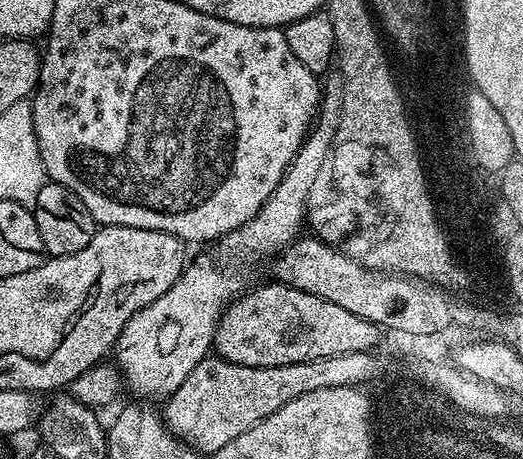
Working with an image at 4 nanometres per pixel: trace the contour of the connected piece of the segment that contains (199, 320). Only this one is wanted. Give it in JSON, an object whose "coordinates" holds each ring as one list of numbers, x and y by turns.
{"coordinates":[[334,81,327,87,325,84,312,130,260,213,256,213,256,217,235,231,222,236,209,248,211,251,195,259,193,256,172,289,168,289,164,297,156,297,152,305,140,309,128,321,128,325,124,325,122,336,116,344,116,367,127,392,131,391,134,397,146,401,165,400,176,389,180,389,180,385,184,385,184,377,188,377,188,373,192,373,192,369,196,369,196,365,200,365,200,361,211,354,218,323,230,304,251,286,254,266,269,255,274,257,285,251,303,234,314,186,318,179,323,178,331,150,338,138,338,116,341,113,341,82]]}

